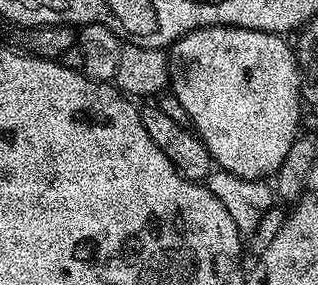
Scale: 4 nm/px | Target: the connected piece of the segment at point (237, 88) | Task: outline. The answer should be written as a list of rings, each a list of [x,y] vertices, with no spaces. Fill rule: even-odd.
[[[212,26],[211,28],[197,28],[188,34],[184,34],[179,40],[174,41],[168,49],[170,58],[170,82],[169,91],[174,91],[180,107],[186,111],[185,119],[192,125],[193,131],[204,142],[204,146],[210,152],[210,159],[223,172],[231,172],[240,178],[249,180],[266,180],[273,177],[274,173],[280,170],[284,157],[288,150],[292,150],[292,142],[300,135],[298,123],[302,120],[302,75],[298,72],[298,57],[285,35],[276,32],[261,32],[260,30],[248,30],[247,28],[225,28],[224,26]]]

